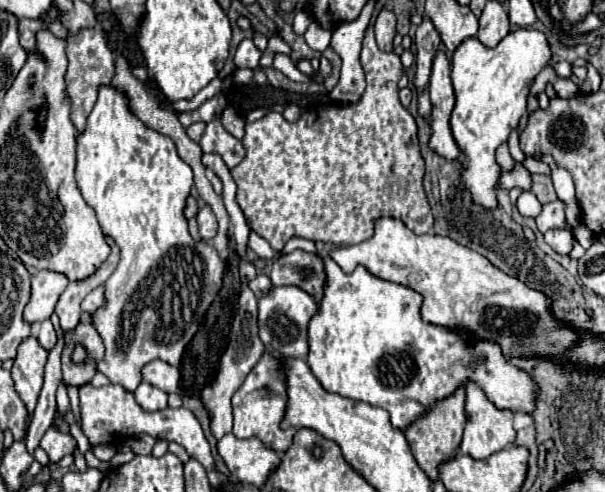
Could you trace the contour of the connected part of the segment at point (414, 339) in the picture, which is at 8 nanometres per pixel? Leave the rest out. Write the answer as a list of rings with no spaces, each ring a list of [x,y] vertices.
[[[324,256],[322,262],[326,282],[320,308],[310,318],[308,326],[308,366],[328,392],[338,392],[346,398],[362,400],[372,406],[384,408],[390,414],[392,426],[400,430],[404,430],[410,422],[422,416],[434,400],[452,394],[456,386],[464,384],[468,378],[474,380],[484,390],[488,400],[492,400],[498,408],[508,408],[512,412],[534,410],[534,398],[538,394],[536,382],[530,378],[530,374],[512,366],[512,362],[508,362],[500,354],[500,346],[496,342],[480,340],[474,346],[468,346],[466,334],[442,330],[422,320],[420,308],[424,298],[412,288],[380,280],[364,266],[356,266],[352,274],[346,274],[330,256]]]

